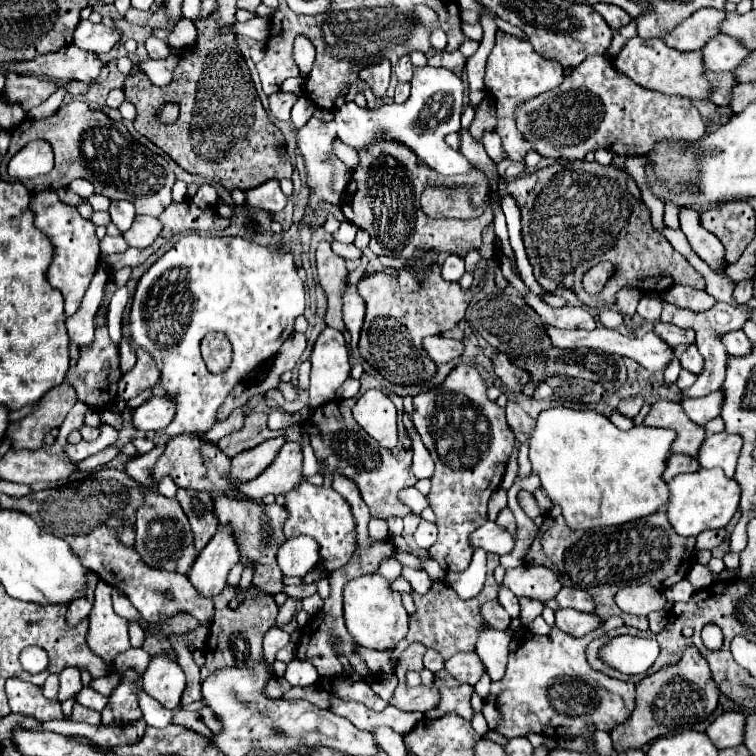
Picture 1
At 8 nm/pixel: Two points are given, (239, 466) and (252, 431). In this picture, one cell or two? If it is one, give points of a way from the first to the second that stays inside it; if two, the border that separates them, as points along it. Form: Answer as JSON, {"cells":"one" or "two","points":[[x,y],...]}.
{"cells":"two","points":[[230,458],[241,454],[242,451],[257,447],[260,443],[265,442],[266,439],[284,436]]}

